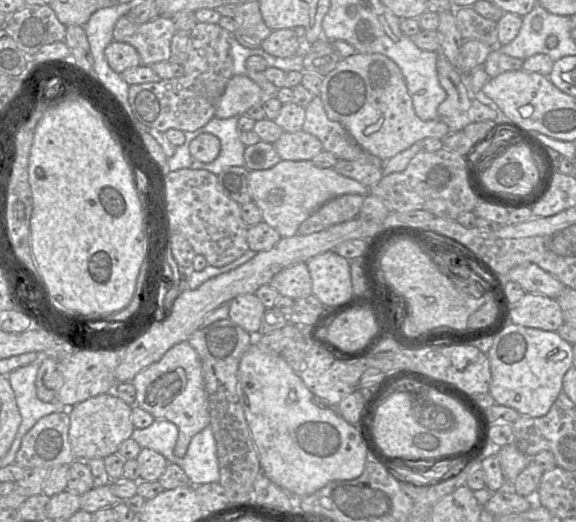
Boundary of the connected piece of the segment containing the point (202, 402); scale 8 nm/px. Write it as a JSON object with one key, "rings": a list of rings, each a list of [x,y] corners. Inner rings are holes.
{"rings":[[[188,341],[172,346],[162,358],[137,373],[132,379],[136,390],[136,405],[155,419],[166,419],[179,429],[174,454],[181,458],[192,438],[210,425],[208,398],[204,387],[201,361]]]}

